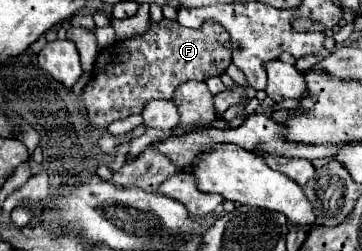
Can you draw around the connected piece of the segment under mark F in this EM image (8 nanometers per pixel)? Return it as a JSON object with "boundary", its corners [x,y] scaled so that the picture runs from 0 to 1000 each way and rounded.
{"boundary":[[[448,72],[448,88],[414,88],[398,135],[365,143],[337,167],[315,167],[271,207],[260,247],[254,319],[227,359],[227,398],[243,438],[249,494],[271,518],[293,518],[309,486],[343,478],[365,454],[392,454],[414,398],[475,398],[486,343],[519,319],[564,323],[613,303],[641,255],[635,135],[613,96],[569,80],[552,112],[508,112],[486,80]]]}

